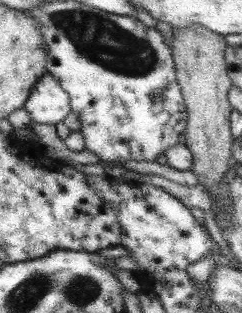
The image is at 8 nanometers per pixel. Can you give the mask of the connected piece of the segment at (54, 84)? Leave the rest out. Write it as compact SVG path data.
M48 72L32 85L23 110L36 124L62 122L69 111L69 97L59 82Z

